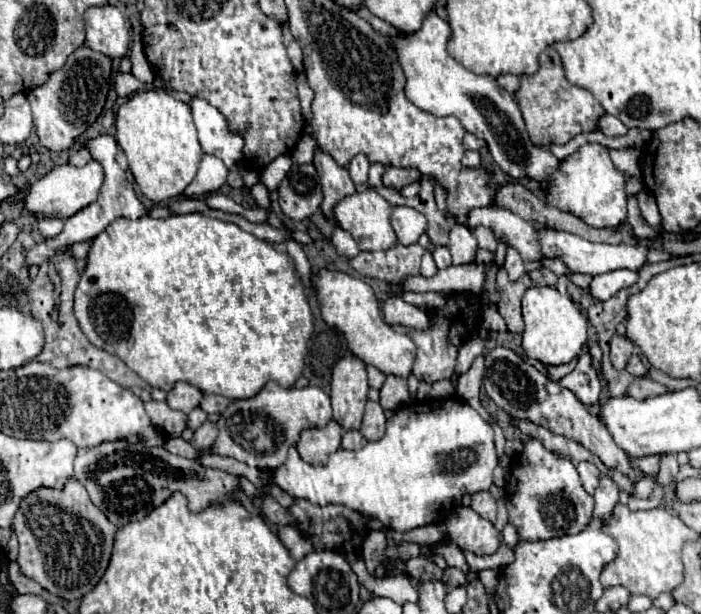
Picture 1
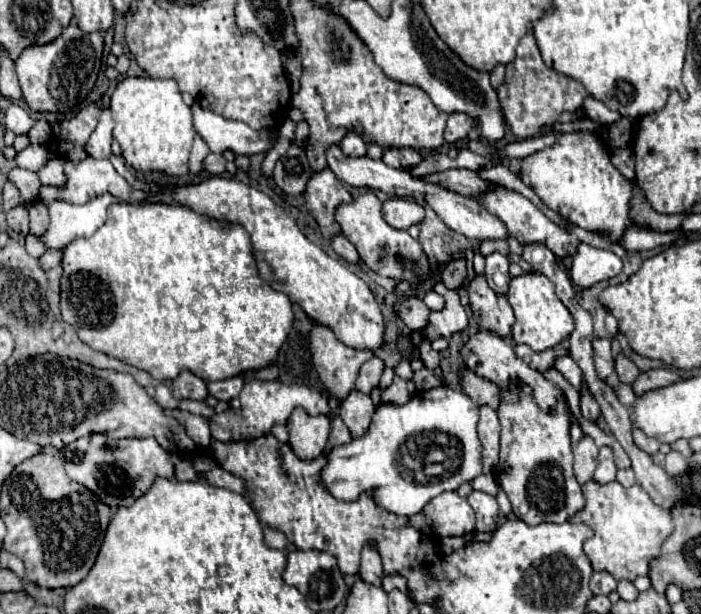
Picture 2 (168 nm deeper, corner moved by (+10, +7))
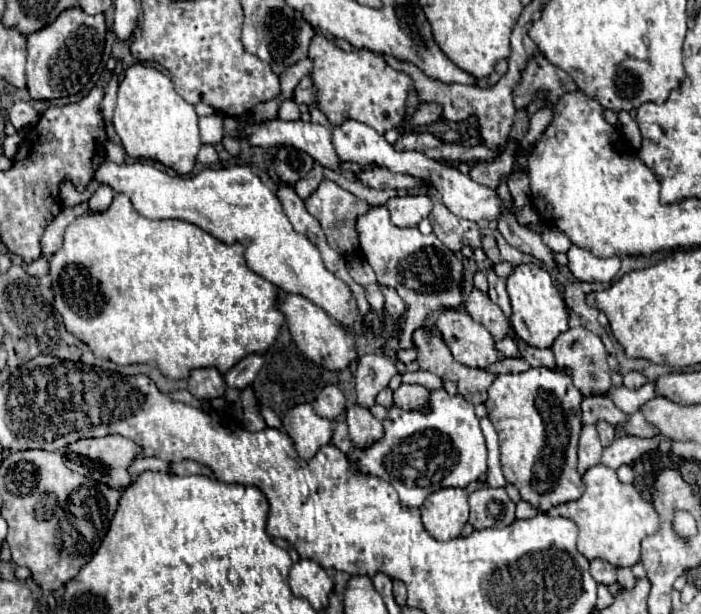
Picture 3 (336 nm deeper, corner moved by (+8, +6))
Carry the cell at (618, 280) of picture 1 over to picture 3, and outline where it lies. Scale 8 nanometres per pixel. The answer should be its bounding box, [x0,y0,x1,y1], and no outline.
[566,244,620,282]

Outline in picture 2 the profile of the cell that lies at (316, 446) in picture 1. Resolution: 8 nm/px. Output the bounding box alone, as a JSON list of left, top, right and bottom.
[286,409,330,461]

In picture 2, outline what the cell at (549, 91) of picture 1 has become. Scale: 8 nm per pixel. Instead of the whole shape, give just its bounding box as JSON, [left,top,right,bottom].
[498,33,586,139]

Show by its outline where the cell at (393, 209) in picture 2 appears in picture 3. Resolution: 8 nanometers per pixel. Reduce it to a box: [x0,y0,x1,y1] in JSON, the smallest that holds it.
[386,196,432,228]

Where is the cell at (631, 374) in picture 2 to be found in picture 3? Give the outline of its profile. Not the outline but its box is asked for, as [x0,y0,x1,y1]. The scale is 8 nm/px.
[624,372,648,390]

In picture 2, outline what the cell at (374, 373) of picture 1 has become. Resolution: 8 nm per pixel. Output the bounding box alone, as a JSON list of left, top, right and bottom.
[356,359,384,393]

